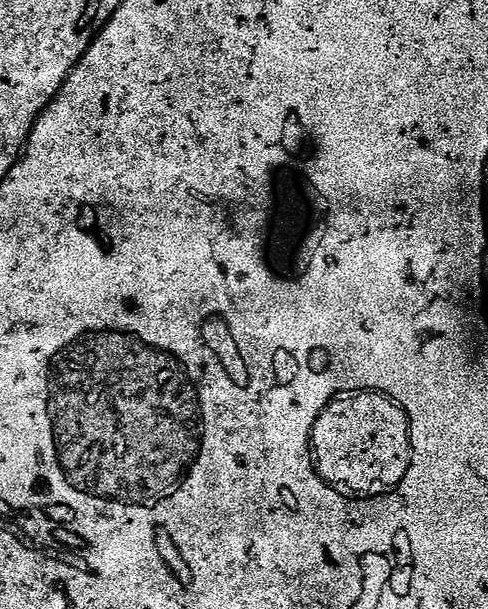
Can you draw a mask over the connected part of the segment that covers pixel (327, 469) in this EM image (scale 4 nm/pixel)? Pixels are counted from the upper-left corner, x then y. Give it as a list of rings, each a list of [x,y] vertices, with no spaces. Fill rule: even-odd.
[[[350,386],[348,390],[334,390],[329,395],[329,404],[325,404],[325,408],[317,416],[309,435],[309,457],[319,477],[330,486],[342,490],[348,496],[358,496],[361,500],[376,502],[381,496],[389,496],[391,486],[395,486],[395,458],[407,458],[407,462],[411,462],[411,454],[407,454],[407,434],[411,434],[411,430],[407,430],[407,422],[395,422],[395,394],[387,394],[383,386]],[[379,430],[395,430],[395,438],[391,438],[391,458],[379,458]]]

